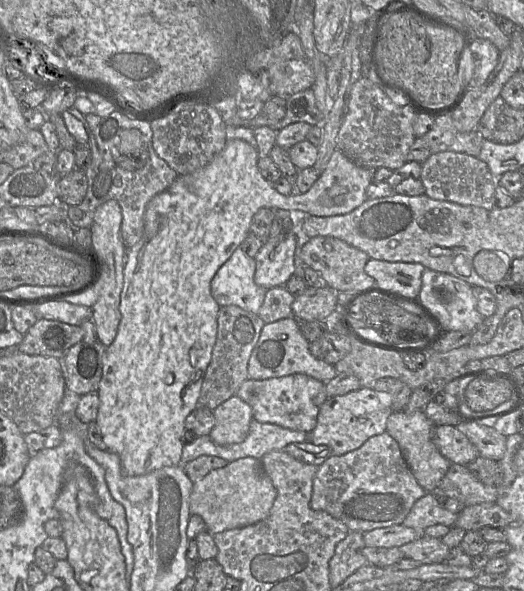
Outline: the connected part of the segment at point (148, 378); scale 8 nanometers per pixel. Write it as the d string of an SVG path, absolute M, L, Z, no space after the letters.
M240 139L227 140L223 150L205 167L186 174L178 175L172 185L165 191L154 196L147 204L144 213L144 233L139 242L126 250L126 260L123 270L123 289L120 296L119 310L121 320L113 342L106 348L103 360L102 377L97 393L100 399L98 415L95 420L107 451L119 455L124 472L129 476L140 476L151 471L168 466L181 465L181 454L184 444L182 435L185 429L186 417L198 407L198 399L205 372L212 357L212 351L217 337L217 318L220 306L211 294L211 280L217 270L230 258L232 253L243 242L249 233L250 224L255 213L261 208L285 209L294 215L307 216L335 216L347 214L367 199L367 188L373 182L369 168L364 168L350 160L338 148L333 152L326 168L319 175L316 182L306 193L284 196L273 184L268 182L258 168L259 154L257 149Z

